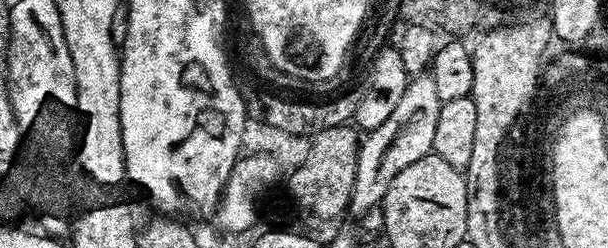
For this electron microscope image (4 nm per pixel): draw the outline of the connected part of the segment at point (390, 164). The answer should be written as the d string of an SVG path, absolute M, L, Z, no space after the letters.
M424 73L412 78L407 88L404 89L403 97L399 99L399 105L395 107L390 118L383 123L382 127L370 130L366 134L367 139L362 140L359 163L356 165L355 191L348 208L350 214L362 215L369 208L380 206L387 195L387 187L391 187L391 179L404 167L409 167L411 163L415 163L415 160L421 159L432 152L440 110L441 100L432 74Z

